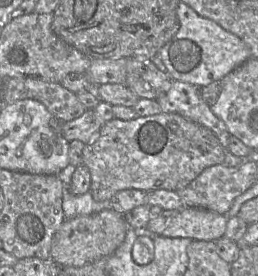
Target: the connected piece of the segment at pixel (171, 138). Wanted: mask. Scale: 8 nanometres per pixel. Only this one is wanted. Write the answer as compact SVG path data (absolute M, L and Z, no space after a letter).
M159 113L132 120L113 118L103 123L94 139L83 149L82 164L90 171L89 192L95 201L110 201L121 190L138 189L144 192L155 190L179 191L187 187L206 168L224 164L225 149L216 134L177 113Z

